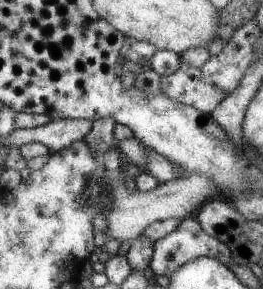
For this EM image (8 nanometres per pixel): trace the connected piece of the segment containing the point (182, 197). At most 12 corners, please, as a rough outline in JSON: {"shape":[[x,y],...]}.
{"shape":[[120,152],[100,157],[112,210],[109,240],[123,244],[150,224],[193,217],[223,198],[210,178],[189,174],[150,192],[128,192]]}

